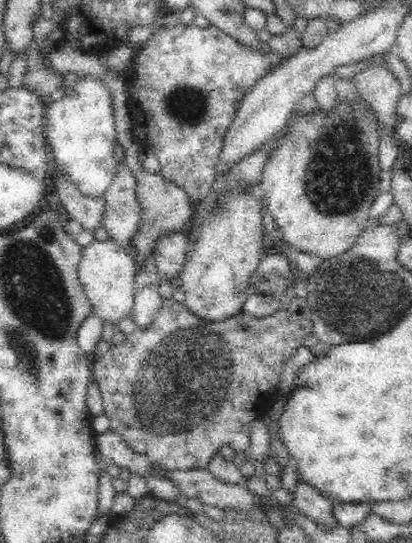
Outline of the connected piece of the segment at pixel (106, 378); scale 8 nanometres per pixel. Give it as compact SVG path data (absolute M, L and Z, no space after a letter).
M294 297L290 299L286 310L270 314L266 318L254 318L247 314L238 314L223 320L222 322L209 322L207 320L194 316L188 310L184 303L174 301L174 299L164 299L161 302L158 316L152 324L146 328L138 329L134 334L128 335L123 341L114 345L111 350L103 356L95 356L92 358L92 382L94 382L102 394L104 407L106 408L106 417L110 419L110 431L118 434L123 442L128 445L136 454L144 454L149 460L149 463L155 468L161 468L163 472L172 474L172 472L188 472L188 470L206 469L210 460L216 456L219 448L229 446L238 454L246 456L251 447L251 429L252 424L256 420L262 419L263 413L260 408L264 406L264 400L268 396L272 397L271 391L278 387L281 382L280 374L282 374L286 362L303 347L304 339L310 334L313 329L312 321L310 320L310 309L306 298Z

